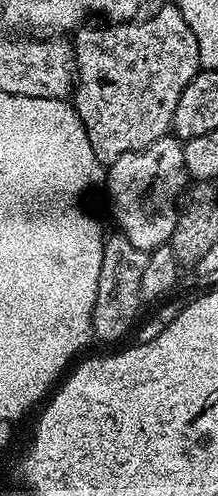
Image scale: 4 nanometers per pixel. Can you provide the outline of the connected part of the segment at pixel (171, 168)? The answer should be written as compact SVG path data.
M173 135L156 139L140 151L120 155L109 162L104 177L110 213L119 225L121 236L140 247L147 255L162 245L169 245L174 230L176 206L188 188L183 142Z

